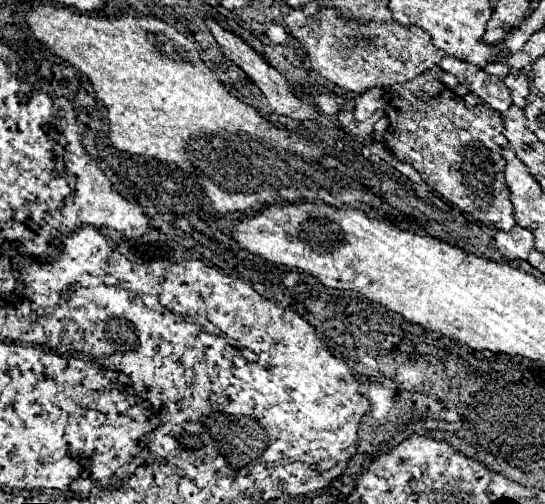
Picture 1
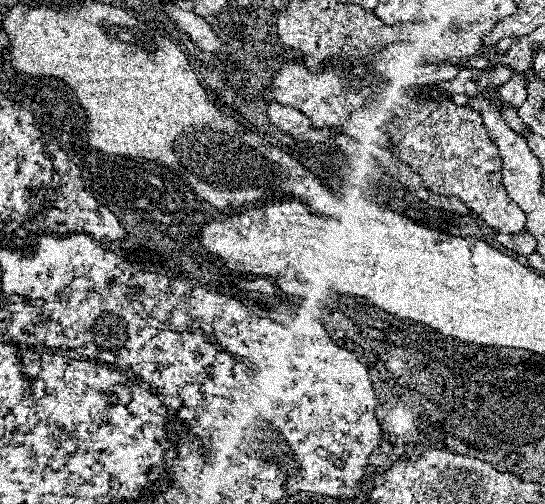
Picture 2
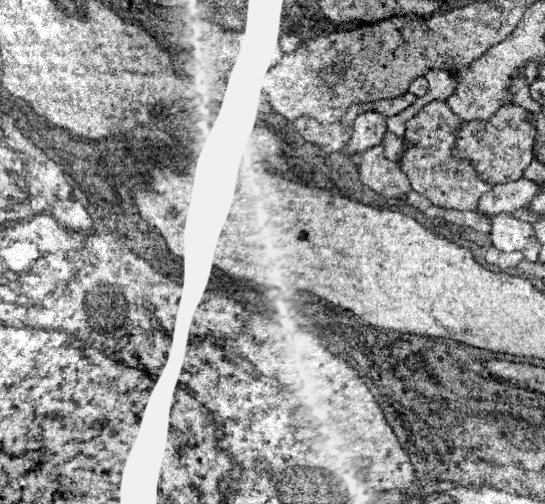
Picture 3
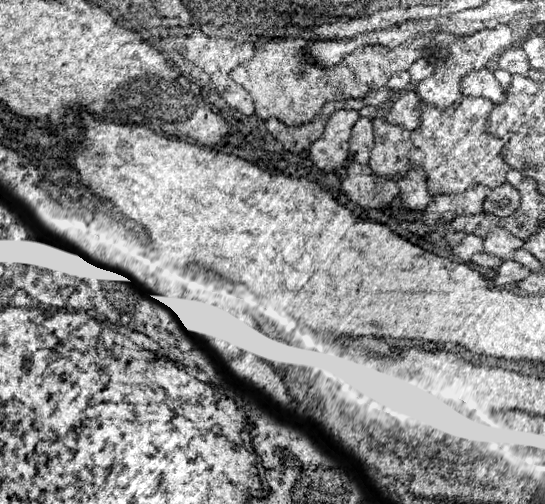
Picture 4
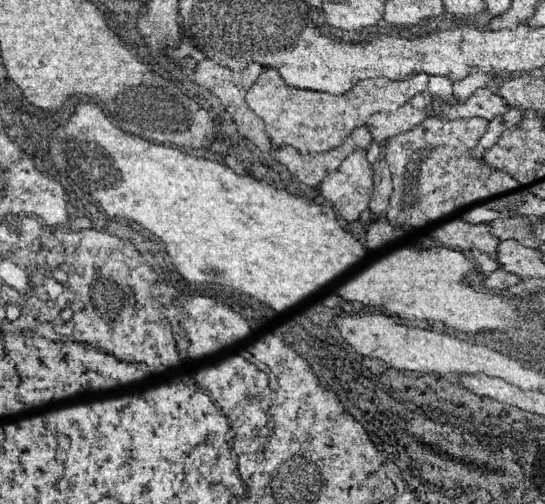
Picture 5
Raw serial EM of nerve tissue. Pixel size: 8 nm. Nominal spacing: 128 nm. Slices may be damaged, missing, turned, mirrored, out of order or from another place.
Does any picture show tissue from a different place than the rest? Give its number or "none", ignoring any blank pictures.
none

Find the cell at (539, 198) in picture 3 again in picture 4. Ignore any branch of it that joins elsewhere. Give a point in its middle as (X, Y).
(501, 202)

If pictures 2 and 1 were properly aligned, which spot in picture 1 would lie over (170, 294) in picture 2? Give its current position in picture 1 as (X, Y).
(175, 286)

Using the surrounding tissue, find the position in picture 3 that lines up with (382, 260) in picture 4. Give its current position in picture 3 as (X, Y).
(405, 256)

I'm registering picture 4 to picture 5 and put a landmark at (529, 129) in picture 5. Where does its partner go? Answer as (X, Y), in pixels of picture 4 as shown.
(516, 110)

